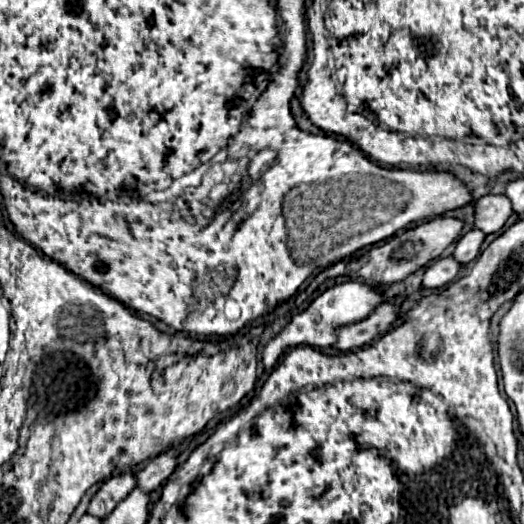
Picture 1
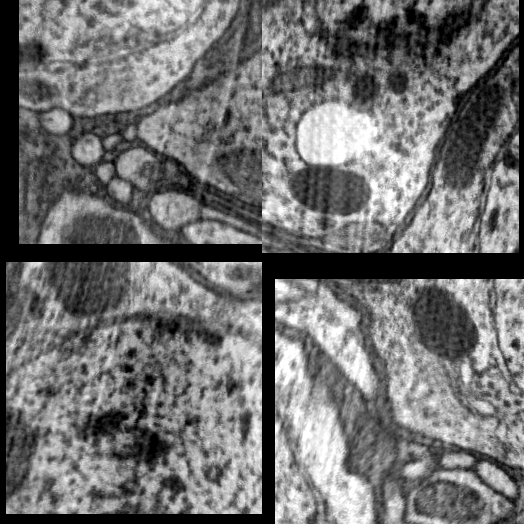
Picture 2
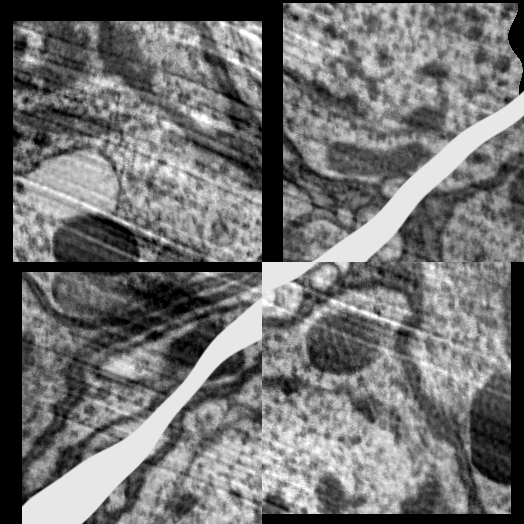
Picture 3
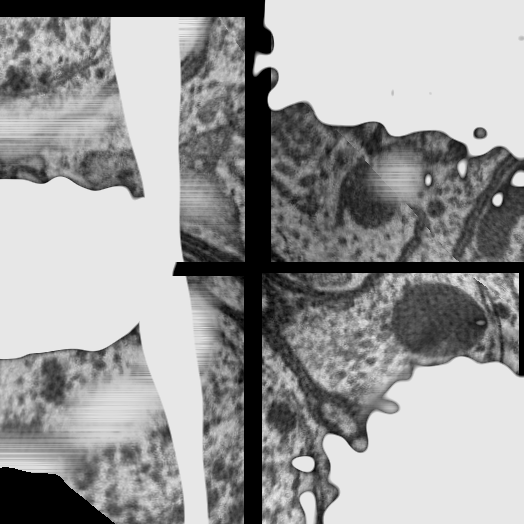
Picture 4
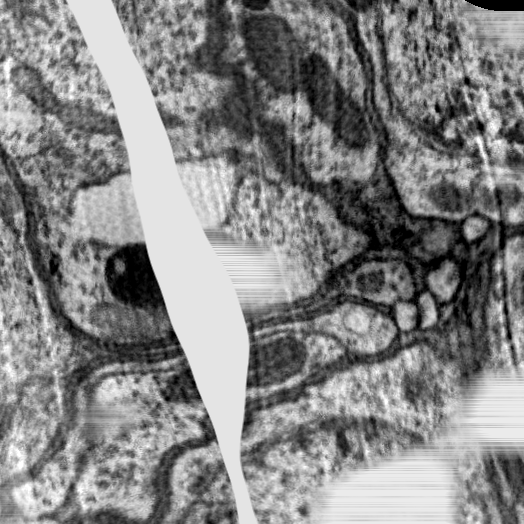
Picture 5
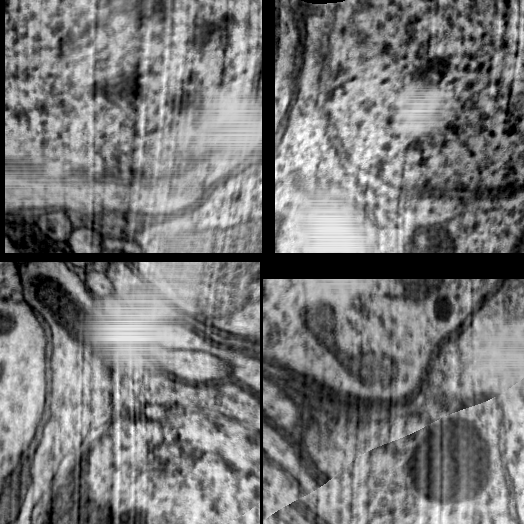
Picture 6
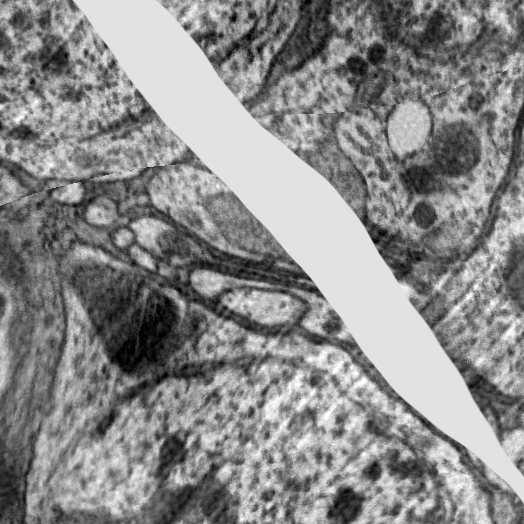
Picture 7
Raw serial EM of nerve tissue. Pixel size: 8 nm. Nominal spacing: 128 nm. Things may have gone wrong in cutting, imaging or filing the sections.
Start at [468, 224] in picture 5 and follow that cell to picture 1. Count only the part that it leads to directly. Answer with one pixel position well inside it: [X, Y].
[522, 193]

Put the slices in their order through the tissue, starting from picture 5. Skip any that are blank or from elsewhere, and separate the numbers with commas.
5, 3, 2, 7, 4, 6, 1

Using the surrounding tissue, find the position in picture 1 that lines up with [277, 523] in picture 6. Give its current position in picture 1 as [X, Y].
[229, 453]

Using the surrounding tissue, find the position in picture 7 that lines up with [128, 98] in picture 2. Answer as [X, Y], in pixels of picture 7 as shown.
[168, 158]

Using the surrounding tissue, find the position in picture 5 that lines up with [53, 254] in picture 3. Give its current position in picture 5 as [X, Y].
[103, 275]

